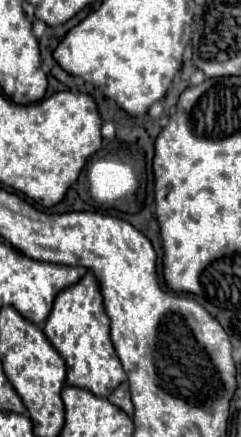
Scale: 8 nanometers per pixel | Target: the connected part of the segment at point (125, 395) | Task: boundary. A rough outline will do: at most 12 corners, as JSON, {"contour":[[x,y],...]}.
{"contour":[[120,384],[108,398],[128,416],[134,414],[128,384]]}

